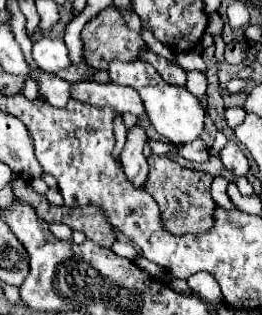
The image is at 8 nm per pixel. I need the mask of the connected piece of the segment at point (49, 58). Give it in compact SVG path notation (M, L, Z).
M43 37L43 39L35 41L33 59L41 69L51 71L51 73L57 73L57 71L63 71L63 69L71 67L69 49L67 49L63 39Z

